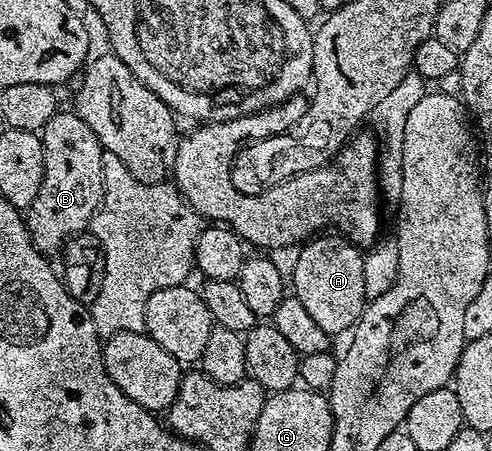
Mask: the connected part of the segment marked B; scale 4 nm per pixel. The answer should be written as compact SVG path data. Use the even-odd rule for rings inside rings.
M58 110L42 130L44 177L38 198L26 210L26 223L32 245L45 254L59 253L71 236L89 227L104 199L103 146L94 130L78 118L75 111Z

